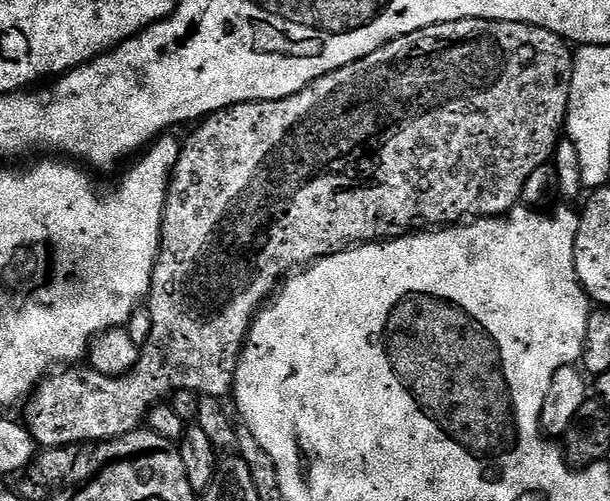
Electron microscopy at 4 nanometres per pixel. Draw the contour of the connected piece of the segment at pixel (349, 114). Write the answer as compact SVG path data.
M469 17L424 27L415 33L397 37L395 41L389 41L387 45L372 51L372 55L364 55L364 59L348 63L316 79L296 95L275 101L245 101L221 109L218 113L211 113L195 128L199 129L184 141L182 154L170 177L170 189L166 192L162 216L162 245L152 271L148 298L152 331L140 347L136 367L128 370L124 377L109 377L89 367L66 367L43 377L24 405L24 424L34 441L42 449L55 449L61 445L78 447L81 441L101 443L128 435L133 429L143 428L153 405L163 404L167 398L180 391L204 397L229 398L234 391L238 356L250 335L250 324L258 310L273 298L291 275L313 265L322 257L331 257L356 245L389 241L391 237L404 237L415 231L430 231L435 227L457 225L467 219L501 217L509 213L521 202L528 175L553 158L554 149L564 137L573 74L574 53L560 35L544 27L519 21L485 21Z

